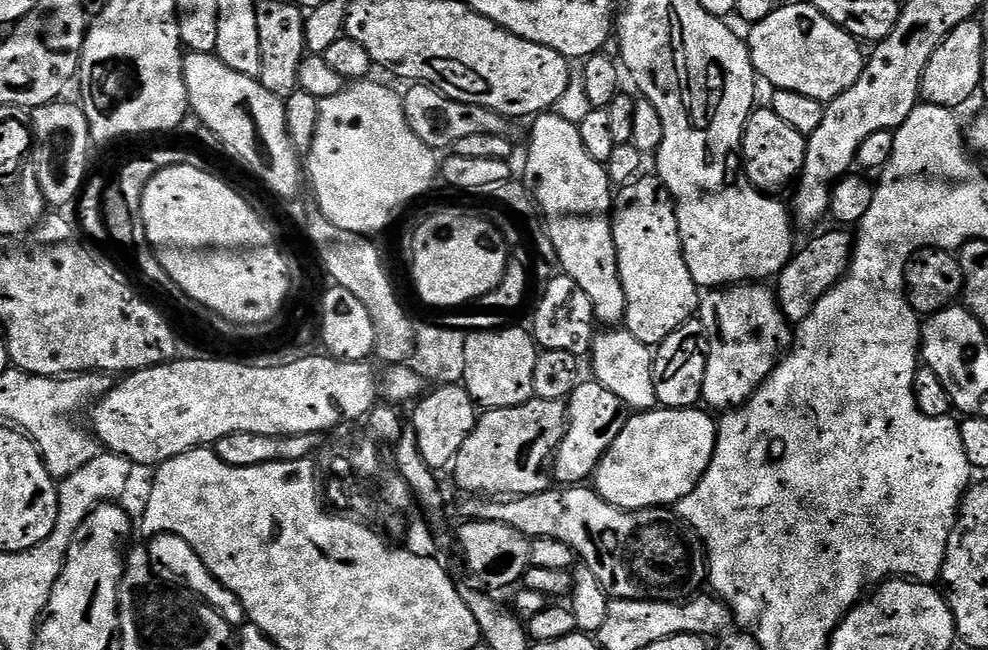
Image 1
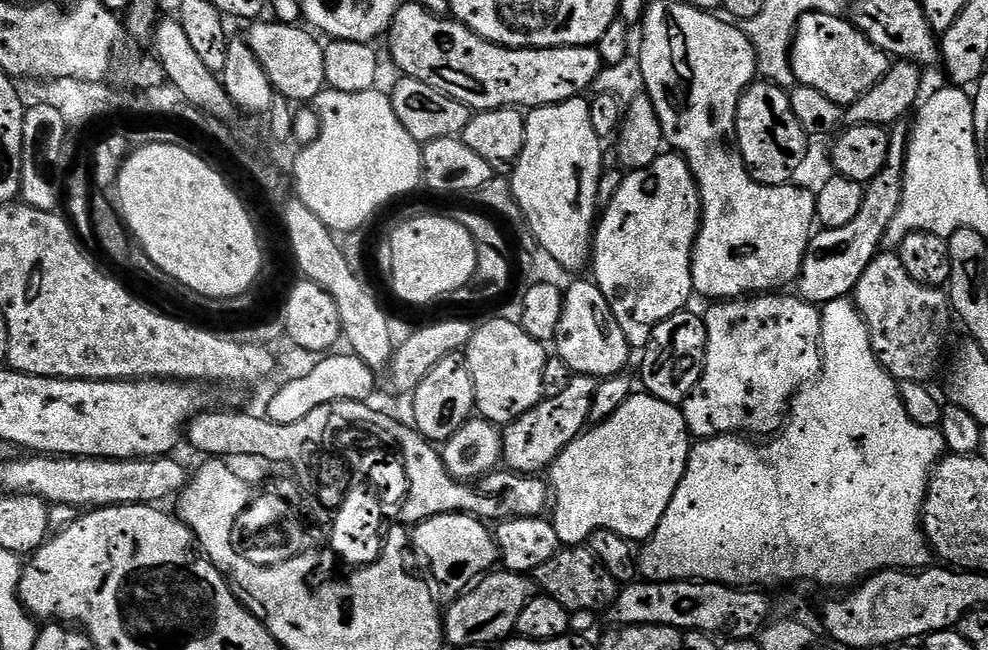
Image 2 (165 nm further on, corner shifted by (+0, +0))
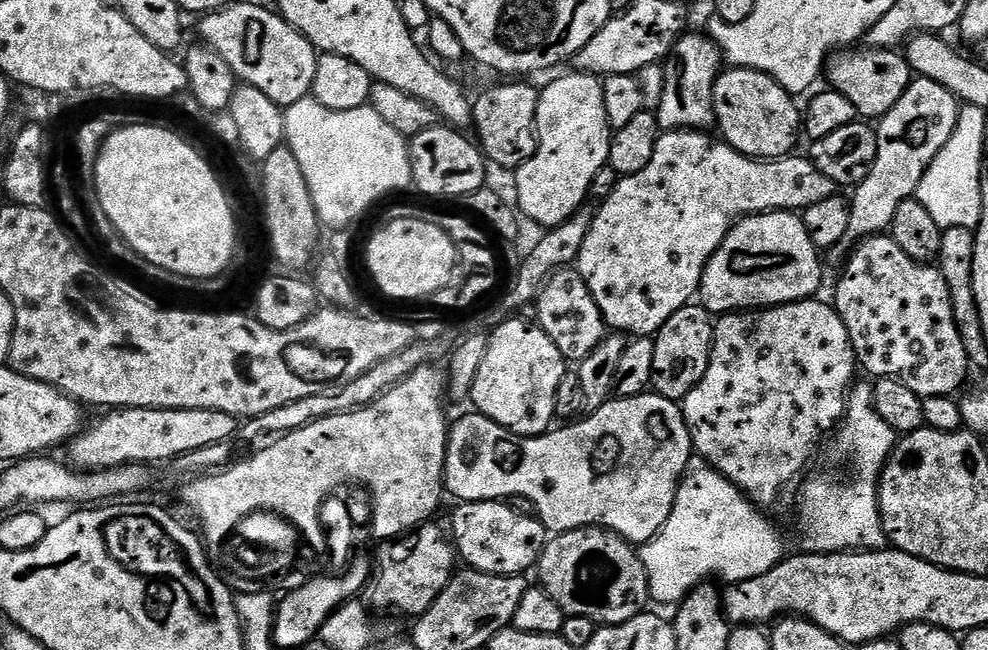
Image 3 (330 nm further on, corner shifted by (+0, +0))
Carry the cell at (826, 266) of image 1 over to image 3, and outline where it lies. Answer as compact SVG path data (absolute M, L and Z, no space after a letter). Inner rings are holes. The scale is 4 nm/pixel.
M925 76L913 79L911 86L894 102L894 106L880 117L875 125L877 156L863 181L855 185L850 196L850 226L847 239L859 242L868 236L887 233L894 222L894 213L902 202L913 199L922 174L932 159L954 134L960 116L961 103L946 86L930 82Z

